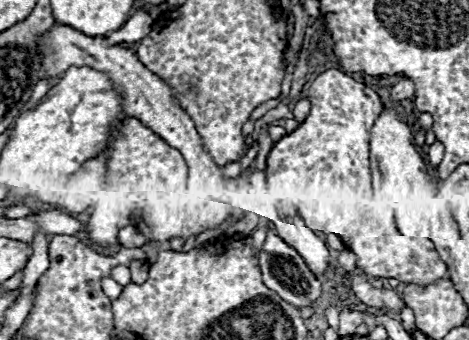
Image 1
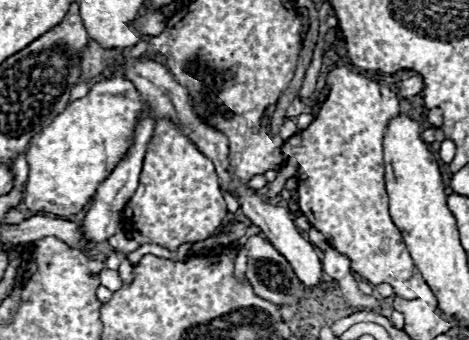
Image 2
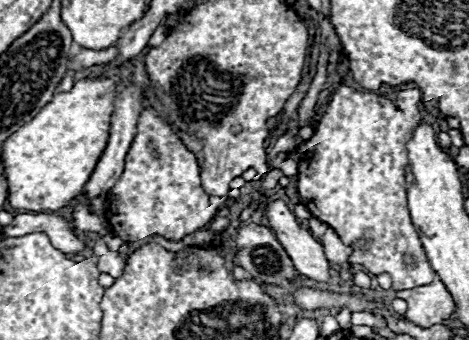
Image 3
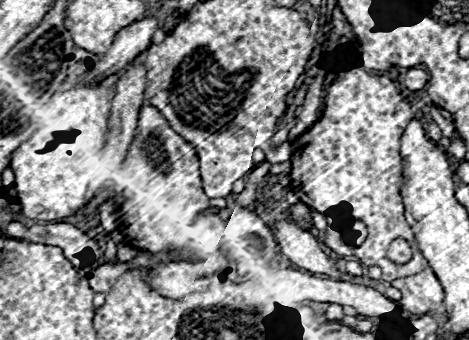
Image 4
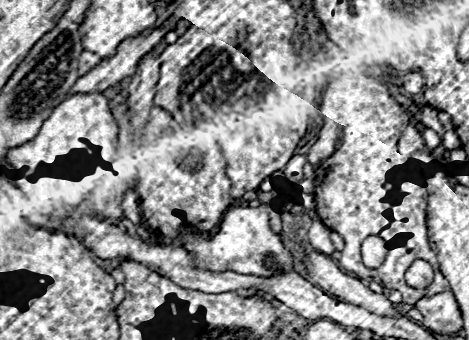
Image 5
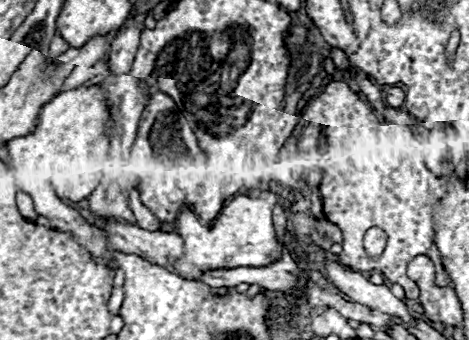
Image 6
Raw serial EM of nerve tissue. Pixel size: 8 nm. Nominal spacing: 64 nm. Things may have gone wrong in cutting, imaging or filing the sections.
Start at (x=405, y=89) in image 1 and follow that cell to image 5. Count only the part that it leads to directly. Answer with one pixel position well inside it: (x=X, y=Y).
(x=414, y=82)

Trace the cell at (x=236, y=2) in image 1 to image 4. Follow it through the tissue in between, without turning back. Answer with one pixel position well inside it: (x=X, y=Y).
(x=224, y=76)

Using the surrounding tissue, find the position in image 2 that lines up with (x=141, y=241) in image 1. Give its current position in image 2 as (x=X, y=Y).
(x=129, y=246)

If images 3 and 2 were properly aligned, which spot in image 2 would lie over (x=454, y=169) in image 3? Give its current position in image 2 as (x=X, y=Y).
(x=436, y=167)

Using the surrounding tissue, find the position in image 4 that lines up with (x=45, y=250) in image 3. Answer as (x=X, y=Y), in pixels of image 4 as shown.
(x=54, y=261)

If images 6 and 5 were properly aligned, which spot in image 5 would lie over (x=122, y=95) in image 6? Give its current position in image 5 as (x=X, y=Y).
(x=119, y=105)

